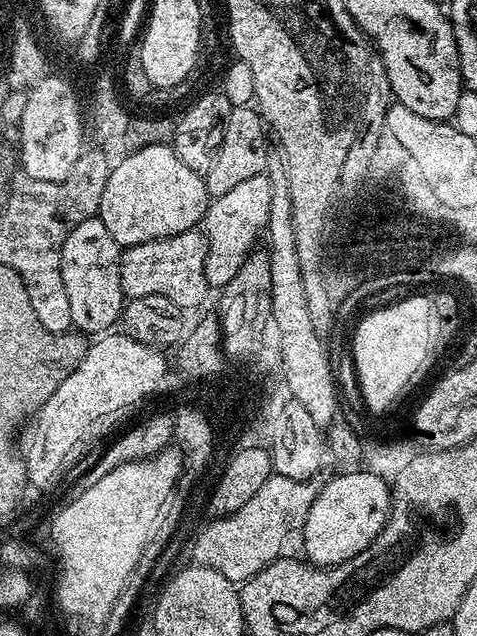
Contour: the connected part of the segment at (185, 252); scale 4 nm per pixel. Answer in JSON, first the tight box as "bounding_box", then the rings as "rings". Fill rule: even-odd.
{"bounding_box":[118,229,206,308],"rings":[[[201,229],[125,247],[118,263],[122,293],[127,299],[163,294],[173,304],[188,308],[200,305],[206,298],[206,236]]]}

